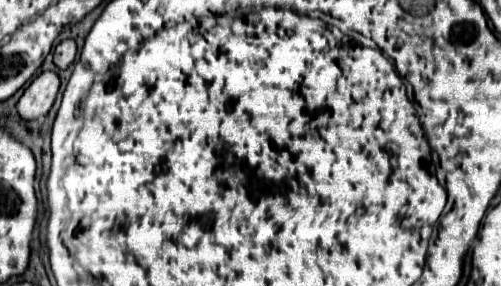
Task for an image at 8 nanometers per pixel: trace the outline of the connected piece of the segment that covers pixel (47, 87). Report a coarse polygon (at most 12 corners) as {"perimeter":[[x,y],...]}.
{"perimeter":[[40,72],[18,102],[26,120],[44,118],[56,100],[60,78]]}

